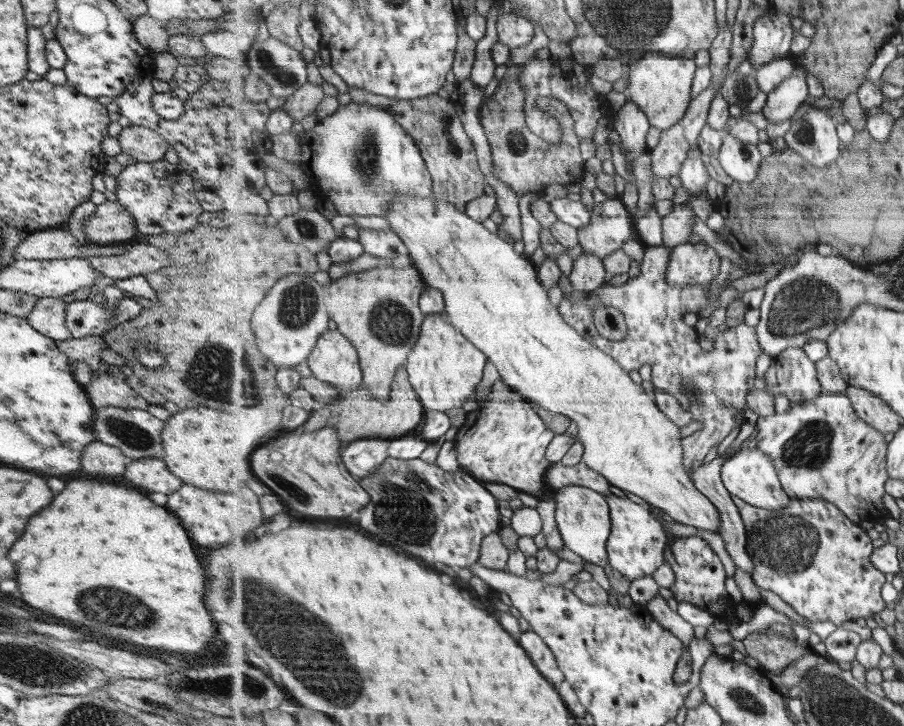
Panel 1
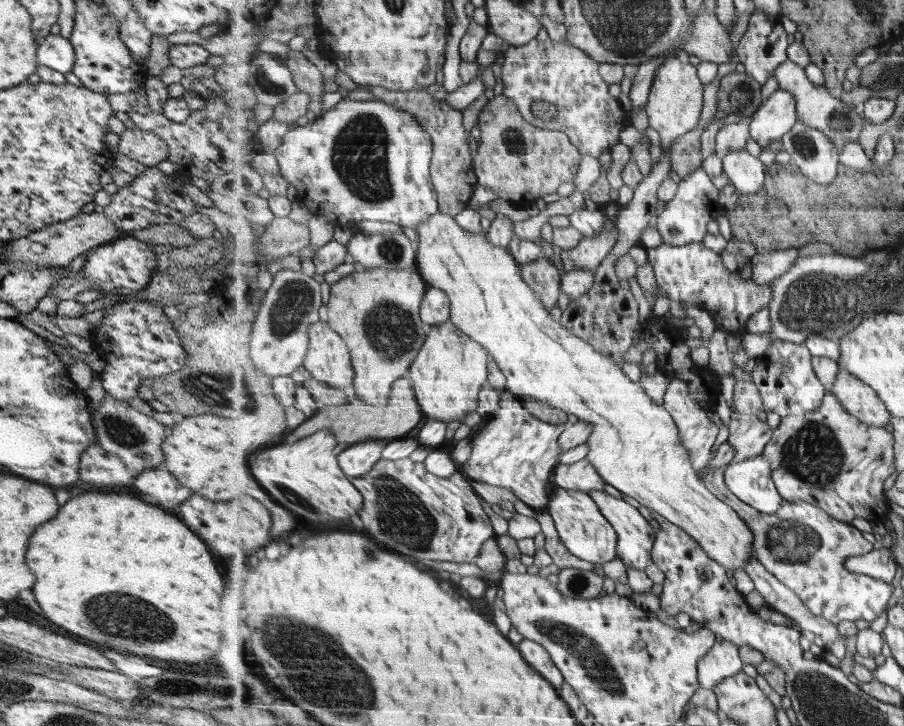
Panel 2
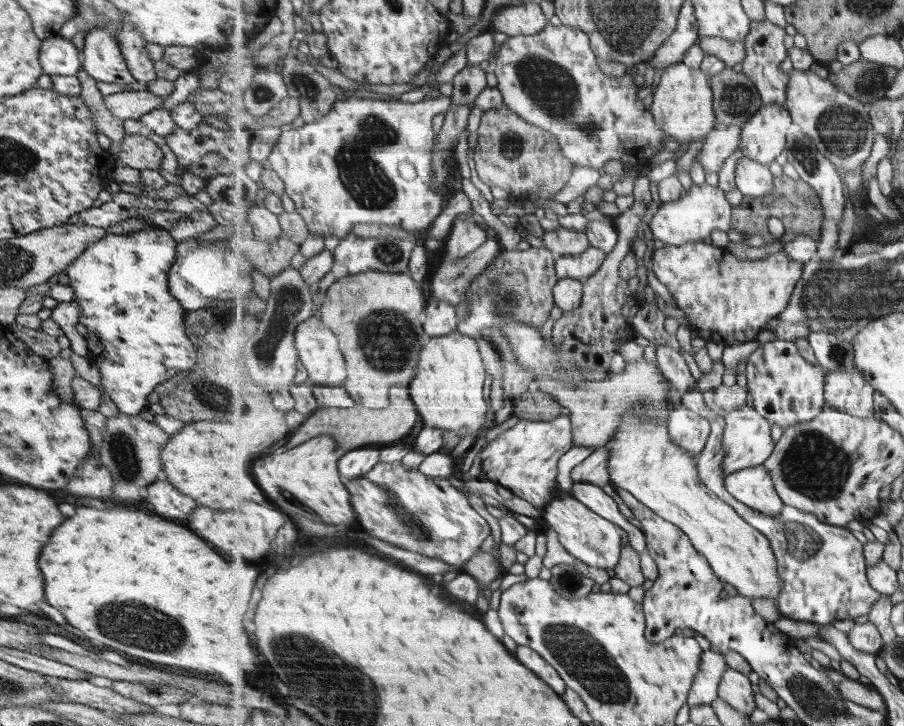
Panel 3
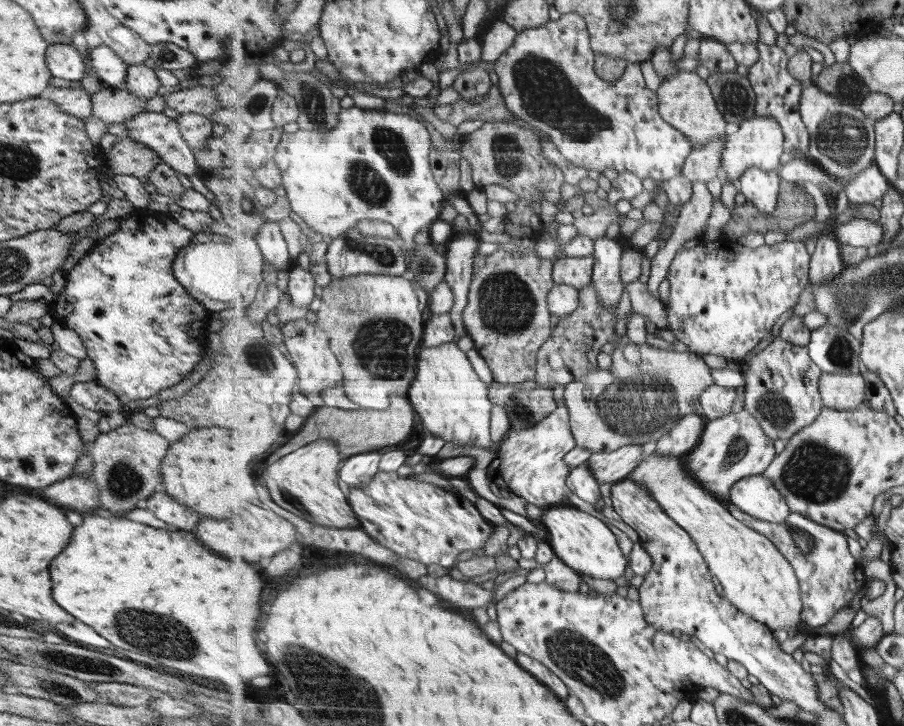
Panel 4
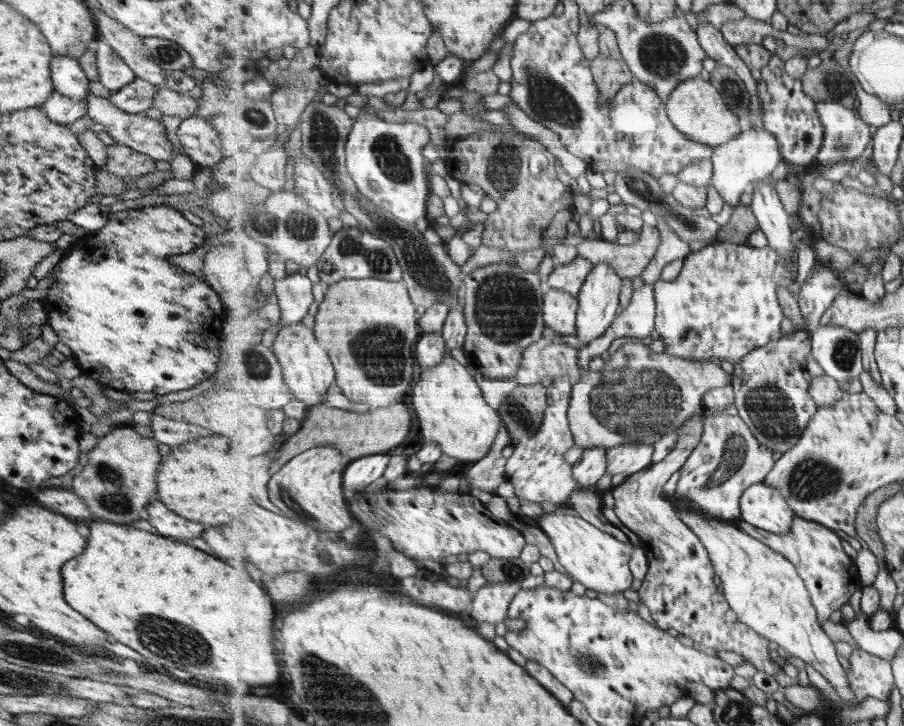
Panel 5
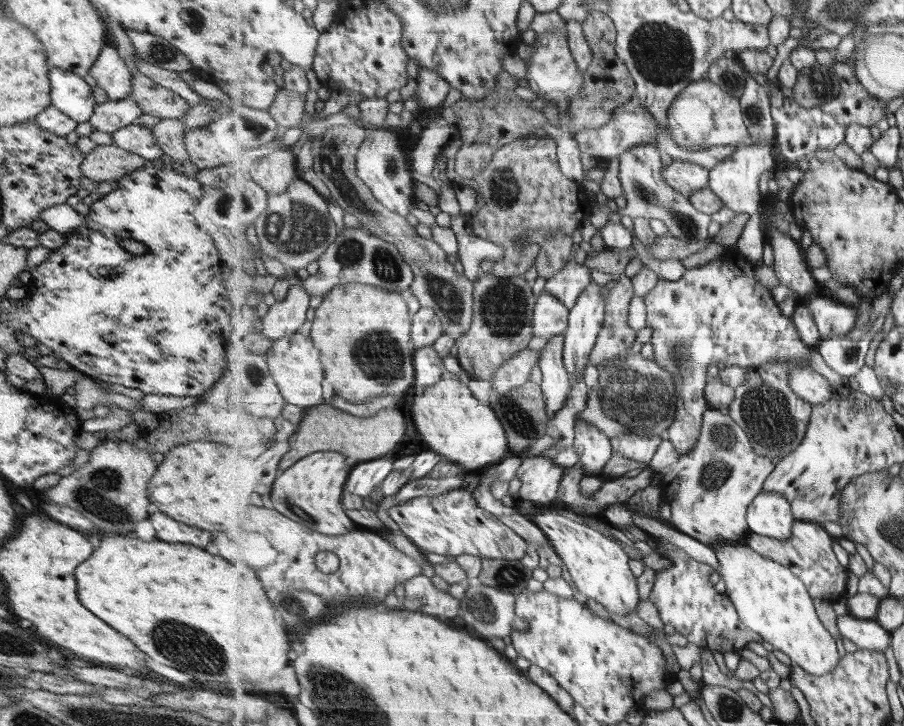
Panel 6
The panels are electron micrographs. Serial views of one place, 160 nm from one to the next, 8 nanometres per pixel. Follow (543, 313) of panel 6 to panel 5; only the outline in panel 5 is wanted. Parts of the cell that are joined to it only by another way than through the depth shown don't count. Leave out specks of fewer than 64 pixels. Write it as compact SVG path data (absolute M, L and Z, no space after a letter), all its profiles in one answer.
M551 288L544 294L544 319L555 334L577 335L579 299L569 292Z

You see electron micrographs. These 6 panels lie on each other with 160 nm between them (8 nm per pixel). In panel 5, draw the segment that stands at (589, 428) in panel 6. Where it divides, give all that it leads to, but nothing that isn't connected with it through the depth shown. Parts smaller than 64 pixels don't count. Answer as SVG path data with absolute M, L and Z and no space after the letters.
M592 446L585 449L581 461L574 465L578 487L595 487L601 478L607 475L608 466L607 448L604 446Z

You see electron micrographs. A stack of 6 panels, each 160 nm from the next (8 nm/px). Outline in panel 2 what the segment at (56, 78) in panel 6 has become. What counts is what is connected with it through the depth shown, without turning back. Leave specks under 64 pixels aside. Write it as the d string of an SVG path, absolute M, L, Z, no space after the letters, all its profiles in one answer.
M47 35L39 39L36 62L61 74L71 70L74 50L69 41L60 35Z

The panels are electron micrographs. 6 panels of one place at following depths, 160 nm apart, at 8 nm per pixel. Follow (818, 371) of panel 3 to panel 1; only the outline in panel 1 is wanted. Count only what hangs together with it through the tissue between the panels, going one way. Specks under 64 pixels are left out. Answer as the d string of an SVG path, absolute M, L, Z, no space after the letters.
M790 347L772 358L763 378L767 392L775 398L785 396L792 405L816 401L824 394L816 363L809 359L803 347Z

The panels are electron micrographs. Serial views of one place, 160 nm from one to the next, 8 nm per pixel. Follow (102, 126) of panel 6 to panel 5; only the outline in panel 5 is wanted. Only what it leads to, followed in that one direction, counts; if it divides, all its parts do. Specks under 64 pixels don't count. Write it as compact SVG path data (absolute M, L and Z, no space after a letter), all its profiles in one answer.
M133 77L130 83L122 86L107 99L115 107L126 113L141 113L152 106L157 86L139 77Z

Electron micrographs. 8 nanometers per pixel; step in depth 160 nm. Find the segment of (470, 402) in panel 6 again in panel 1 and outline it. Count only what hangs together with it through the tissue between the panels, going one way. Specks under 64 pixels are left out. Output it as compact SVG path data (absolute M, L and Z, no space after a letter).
M443 312L425 317L419 342L409 354L406 368L421 402L425 402L425 410L446 412L460 409L467 398L475 394L479 382L483 380L487 361L488 356L457 330L447 312Z

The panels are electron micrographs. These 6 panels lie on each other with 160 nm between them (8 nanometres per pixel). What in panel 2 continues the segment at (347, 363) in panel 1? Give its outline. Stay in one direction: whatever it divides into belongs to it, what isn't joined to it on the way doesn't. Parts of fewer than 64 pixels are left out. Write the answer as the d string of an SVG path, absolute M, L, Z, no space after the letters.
M319 322L309 328L309 351L305 357L304 368L317 380L337 389L351 390L351 384L356 377L349 346L328 322Z

